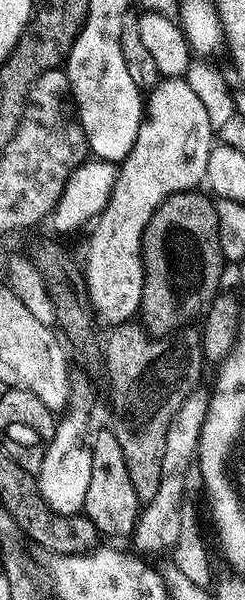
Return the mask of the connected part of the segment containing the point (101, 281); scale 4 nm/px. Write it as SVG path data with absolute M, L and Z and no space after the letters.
M163 78L150 89L145 100L145 111L132 150L118 165L116 182L108 204L94 221L91 241L87 244L87 293L95 315L107 326L130 321L139 311L143 280L143 231L154 212L167 196L175 192L198 189L207 180L206 166L213 147L213 127L201 98L183 78Z

